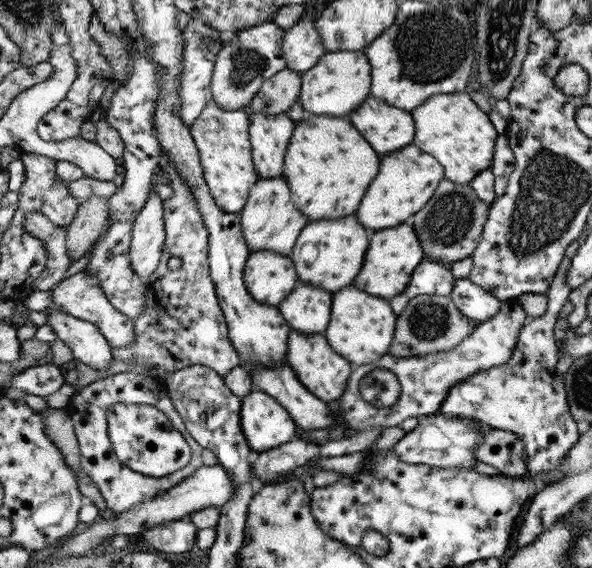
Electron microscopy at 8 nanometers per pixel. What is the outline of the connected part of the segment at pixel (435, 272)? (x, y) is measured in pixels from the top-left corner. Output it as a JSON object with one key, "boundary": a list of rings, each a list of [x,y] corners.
{"boundary":[[[424,258],[411,275],[411,283],[398,296],[391,299],[392,309],[402,313],[416,296],[451,295],[455,284],[455,277],[448,264]]]}

